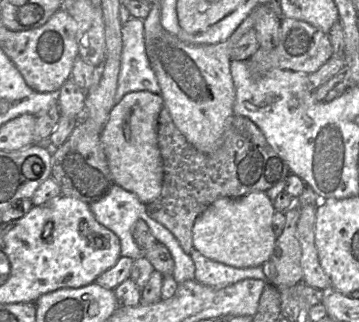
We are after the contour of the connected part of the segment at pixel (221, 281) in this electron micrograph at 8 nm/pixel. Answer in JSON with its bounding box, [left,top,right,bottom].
[190,249,266,289]

